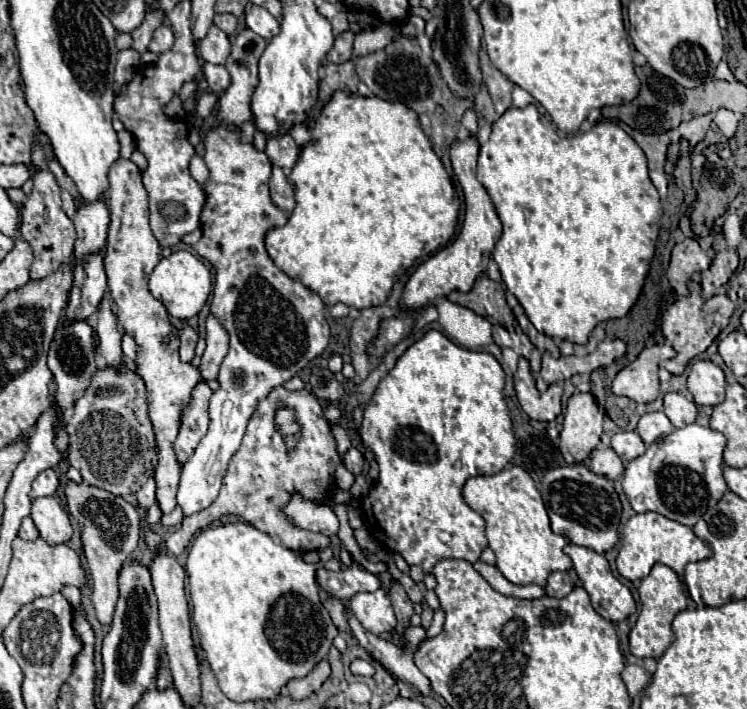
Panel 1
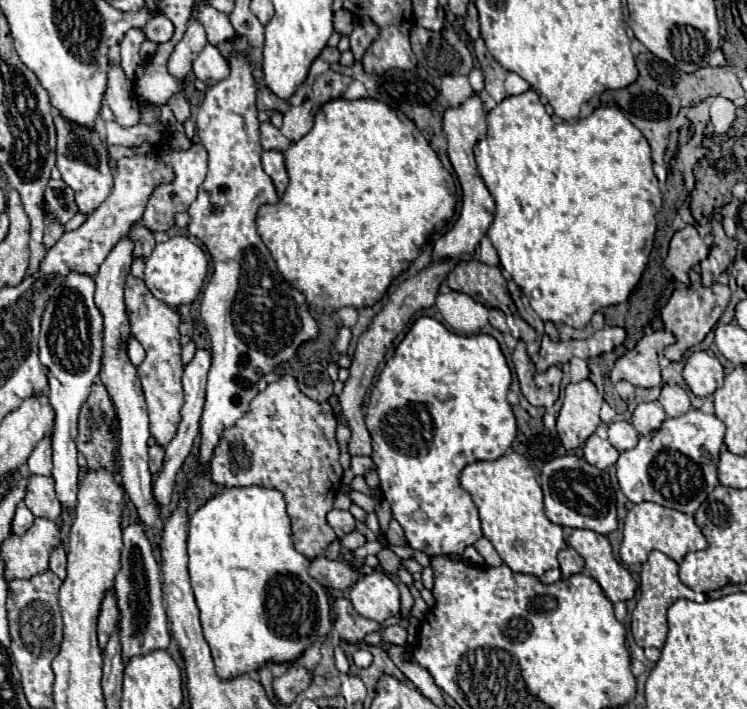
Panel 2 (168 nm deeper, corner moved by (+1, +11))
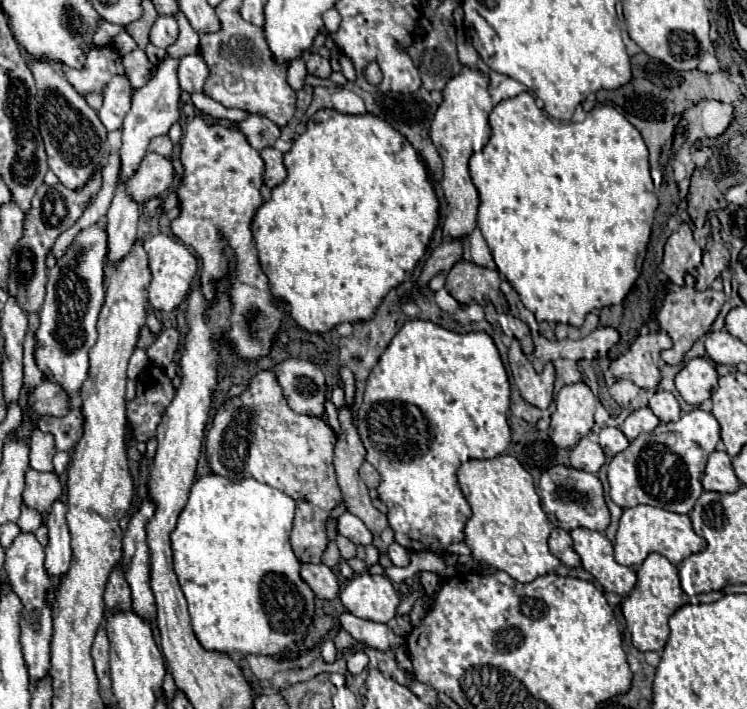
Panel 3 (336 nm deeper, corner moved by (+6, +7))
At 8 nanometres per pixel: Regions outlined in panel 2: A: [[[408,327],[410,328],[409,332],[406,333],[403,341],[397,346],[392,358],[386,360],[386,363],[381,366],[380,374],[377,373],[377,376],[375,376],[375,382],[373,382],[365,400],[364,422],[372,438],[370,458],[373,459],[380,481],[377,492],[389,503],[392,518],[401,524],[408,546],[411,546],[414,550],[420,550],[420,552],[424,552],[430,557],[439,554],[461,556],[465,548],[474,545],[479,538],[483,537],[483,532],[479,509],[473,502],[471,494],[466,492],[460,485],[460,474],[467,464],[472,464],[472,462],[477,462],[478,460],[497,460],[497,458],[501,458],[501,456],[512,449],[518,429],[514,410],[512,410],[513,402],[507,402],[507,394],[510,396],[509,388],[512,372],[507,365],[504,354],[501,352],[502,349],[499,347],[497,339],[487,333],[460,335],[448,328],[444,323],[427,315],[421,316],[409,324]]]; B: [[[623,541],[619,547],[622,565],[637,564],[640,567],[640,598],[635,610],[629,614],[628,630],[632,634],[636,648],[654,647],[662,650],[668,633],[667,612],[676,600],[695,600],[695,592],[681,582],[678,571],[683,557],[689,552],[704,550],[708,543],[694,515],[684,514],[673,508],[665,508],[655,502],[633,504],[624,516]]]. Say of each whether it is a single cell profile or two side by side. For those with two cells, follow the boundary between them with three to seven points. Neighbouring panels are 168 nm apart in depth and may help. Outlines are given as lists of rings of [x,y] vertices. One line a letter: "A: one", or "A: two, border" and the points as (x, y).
A: one
B: two, border (678, 562), (662, 551), (654, 549), (639, 566)

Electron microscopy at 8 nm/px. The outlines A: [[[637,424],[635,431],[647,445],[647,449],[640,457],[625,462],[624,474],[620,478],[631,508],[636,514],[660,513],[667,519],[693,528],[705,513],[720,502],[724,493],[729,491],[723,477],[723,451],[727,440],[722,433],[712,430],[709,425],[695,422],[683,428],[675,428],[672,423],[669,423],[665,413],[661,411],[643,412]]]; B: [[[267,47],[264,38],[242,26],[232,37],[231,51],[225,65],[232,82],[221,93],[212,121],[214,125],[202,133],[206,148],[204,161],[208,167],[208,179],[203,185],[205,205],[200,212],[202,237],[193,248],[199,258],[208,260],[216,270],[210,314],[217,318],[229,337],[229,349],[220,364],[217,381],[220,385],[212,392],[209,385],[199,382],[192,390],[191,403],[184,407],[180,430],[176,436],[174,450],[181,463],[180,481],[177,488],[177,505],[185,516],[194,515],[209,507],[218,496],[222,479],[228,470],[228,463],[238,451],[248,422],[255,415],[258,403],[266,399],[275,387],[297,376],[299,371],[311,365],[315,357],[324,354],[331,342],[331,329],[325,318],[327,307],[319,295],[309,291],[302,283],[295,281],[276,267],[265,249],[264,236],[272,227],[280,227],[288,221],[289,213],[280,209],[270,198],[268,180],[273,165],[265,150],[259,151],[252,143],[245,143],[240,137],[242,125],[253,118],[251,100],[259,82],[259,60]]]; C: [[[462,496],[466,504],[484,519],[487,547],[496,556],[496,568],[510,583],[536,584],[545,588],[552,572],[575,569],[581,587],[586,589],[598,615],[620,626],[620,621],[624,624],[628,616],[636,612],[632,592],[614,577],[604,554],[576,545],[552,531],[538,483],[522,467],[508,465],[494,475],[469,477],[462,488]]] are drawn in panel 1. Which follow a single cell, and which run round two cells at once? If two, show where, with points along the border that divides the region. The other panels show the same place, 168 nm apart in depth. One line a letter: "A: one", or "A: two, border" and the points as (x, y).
A: two, border (675, 428), (661, 438), (647, 446)
B: two, border (212, 392), (208, 399), (207, 431), (201, 437), (191, 455), (181, 464)
C: two, border (571, 542), (563, 549), (563, 552), (571, 560), (573, 568)

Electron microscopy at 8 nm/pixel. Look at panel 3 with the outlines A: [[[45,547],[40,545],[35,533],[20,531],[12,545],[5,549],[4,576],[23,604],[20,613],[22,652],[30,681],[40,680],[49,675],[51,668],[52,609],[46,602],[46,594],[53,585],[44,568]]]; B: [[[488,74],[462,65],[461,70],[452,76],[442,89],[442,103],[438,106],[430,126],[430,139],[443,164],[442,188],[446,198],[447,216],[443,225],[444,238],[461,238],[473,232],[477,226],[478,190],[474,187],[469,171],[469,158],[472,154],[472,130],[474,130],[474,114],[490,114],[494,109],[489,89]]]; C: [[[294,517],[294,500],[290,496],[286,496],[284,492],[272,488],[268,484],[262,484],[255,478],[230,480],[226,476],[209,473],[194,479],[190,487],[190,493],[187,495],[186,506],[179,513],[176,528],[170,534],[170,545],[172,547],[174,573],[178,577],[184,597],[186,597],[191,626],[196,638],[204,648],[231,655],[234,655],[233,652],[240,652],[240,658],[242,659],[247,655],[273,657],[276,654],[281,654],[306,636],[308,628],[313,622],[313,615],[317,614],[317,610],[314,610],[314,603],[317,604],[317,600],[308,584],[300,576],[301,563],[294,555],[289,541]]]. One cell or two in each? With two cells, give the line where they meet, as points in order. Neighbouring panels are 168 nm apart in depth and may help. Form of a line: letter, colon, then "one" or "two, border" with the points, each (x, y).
A: one
B: one
C: one

